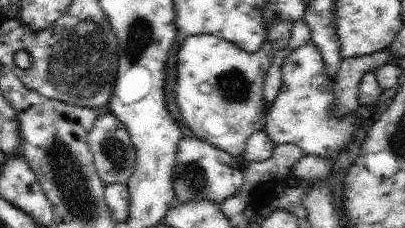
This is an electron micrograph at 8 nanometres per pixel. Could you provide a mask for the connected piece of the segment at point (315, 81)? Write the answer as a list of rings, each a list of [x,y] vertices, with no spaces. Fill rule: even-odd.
[[[313,41],[305,43],[289,53],[281,66],[281,88],[273,104],[266,108],[265,132],[269,140],[275,145],[287,143],[297,144],[304,154],[323,156],[323,158],[336,158],[353,142],[353,134],[359,130],[357,116],[364,117],[366,112],[360,110],[347,114],[347,118],[337,120],[333,114],[334,78],[325,74],[325,65],[322,61],[321,51]]]

